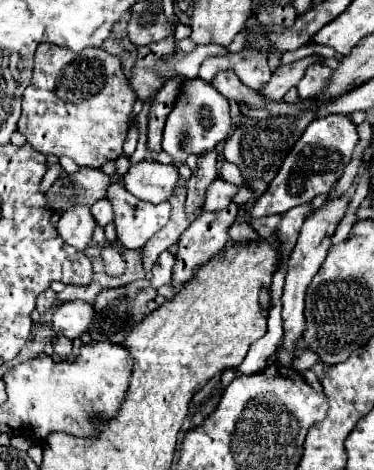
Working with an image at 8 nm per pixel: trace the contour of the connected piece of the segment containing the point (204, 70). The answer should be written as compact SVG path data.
M244 48L232 56L208 58L200 66L198 76L202 80L210 82L214 78L214 74L218 74L222 70L234 72L246 86L250 86L254 90L260 90L262 86L266 86L272 76L267 64L267 54L264 50L256 50L256 48Z

